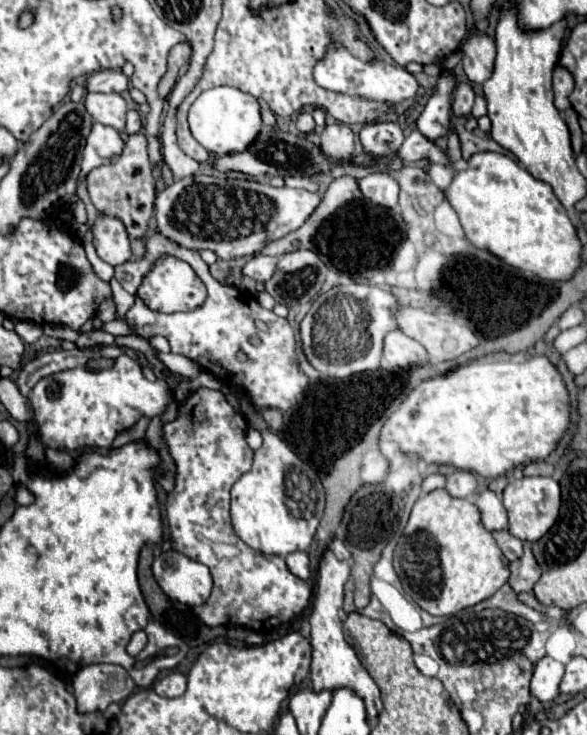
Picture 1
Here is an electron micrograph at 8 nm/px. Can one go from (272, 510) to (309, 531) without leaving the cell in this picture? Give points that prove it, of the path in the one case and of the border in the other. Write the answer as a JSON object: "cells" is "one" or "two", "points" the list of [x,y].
{"cells":"one","points":[[283,528]]}

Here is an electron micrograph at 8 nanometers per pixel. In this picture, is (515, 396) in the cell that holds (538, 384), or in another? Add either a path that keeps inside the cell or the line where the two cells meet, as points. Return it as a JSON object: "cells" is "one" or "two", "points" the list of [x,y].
{"cells":"one","points":[[527,390]]}

